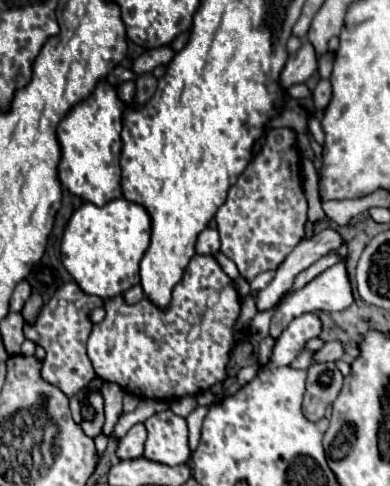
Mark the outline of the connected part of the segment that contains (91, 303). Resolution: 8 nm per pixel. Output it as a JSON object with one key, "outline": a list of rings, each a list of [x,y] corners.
{"outline":[[[75,282],[63,284],[53,298],[41,308],[35,322],[25,322],[23,334],[27,340],[35,342],[37,346],[45,348],[45,360],[41,368],[41,378],[53,386],[57,386],[67,398],[75,396],[83,388],[87,388],[95,378],[95,370],[91,366],[91,360],[87,358],[87,338],[93,330],[93,322],[89,318],[91,310],[103,306],[103,300],[99,296],[89,296],[79,290]]]}

